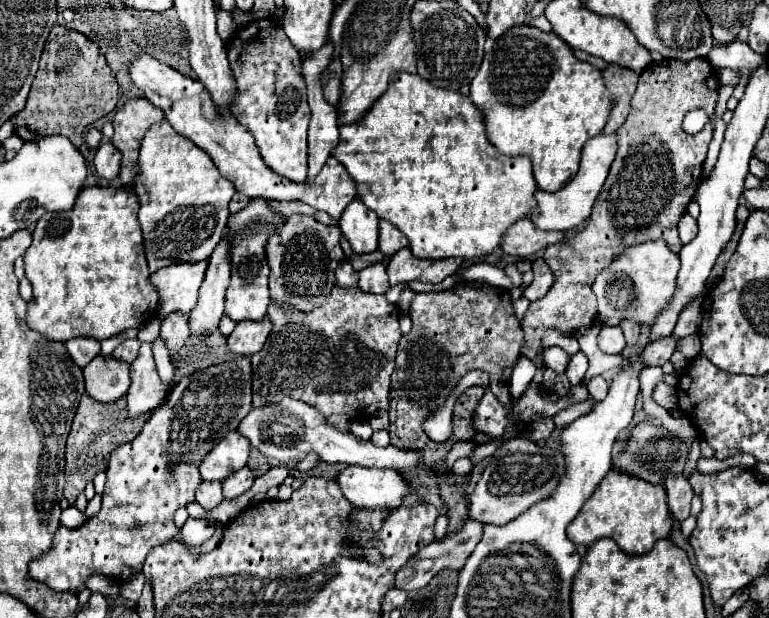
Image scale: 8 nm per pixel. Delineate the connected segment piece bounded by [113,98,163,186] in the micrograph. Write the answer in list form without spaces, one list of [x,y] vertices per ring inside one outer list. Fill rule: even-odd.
[[[147,98],[129,100],[123,104],[115,118],[115,134],[113,134],[113,146],[121,152],[121,170],[119,180],[123,186],[135,184],[135,176],[139,174],[139,146],[145,136],[145,132],[163,120],[163,110],[153,106]]]

